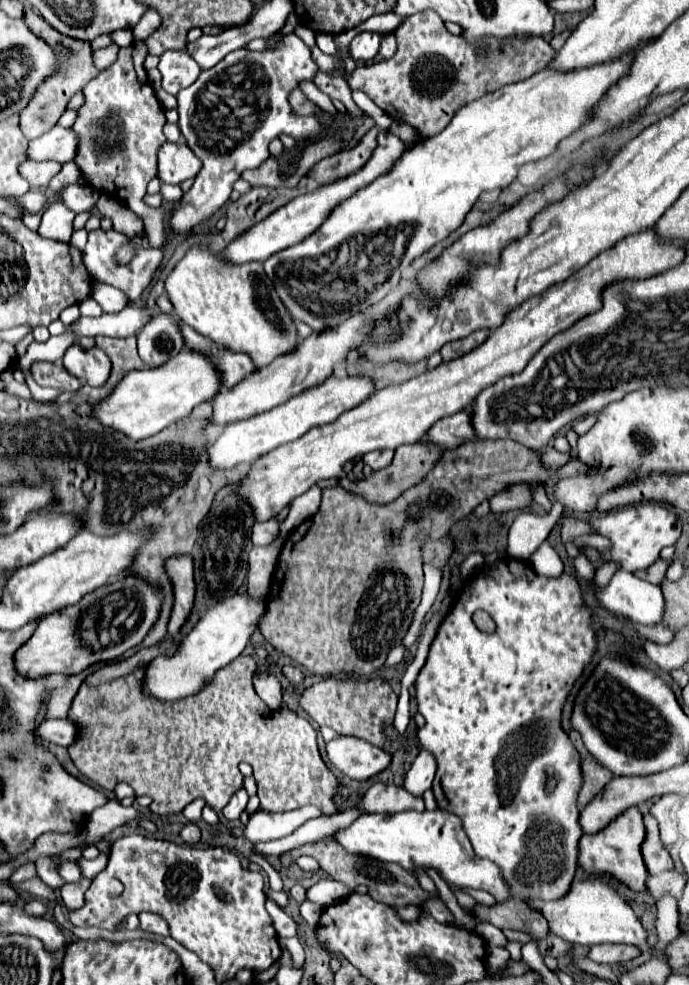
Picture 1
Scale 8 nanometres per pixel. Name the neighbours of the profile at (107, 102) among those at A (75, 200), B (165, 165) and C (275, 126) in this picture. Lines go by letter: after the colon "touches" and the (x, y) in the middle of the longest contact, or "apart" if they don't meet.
A: touches (94, 187)
B: touches (157, 158)
C: touches (166, 223)

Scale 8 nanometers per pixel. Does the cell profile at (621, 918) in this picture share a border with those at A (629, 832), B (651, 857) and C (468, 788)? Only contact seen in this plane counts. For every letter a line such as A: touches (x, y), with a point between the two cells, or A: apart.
A: touches (597, 876)
B: apart
C: touches (552, 900)

